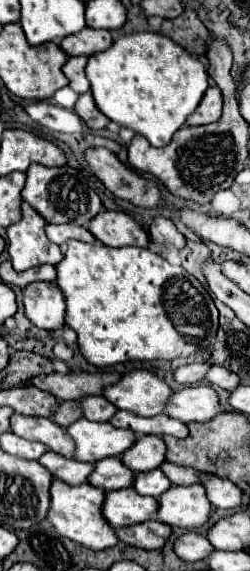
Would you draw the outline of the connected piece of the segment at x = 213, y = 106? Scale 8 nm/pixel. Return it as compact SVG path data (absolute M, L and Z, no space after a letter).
M208 88L204 92L202 102L198 104L198 108L188 116L188 124L190 126L198 126L198 124L212 124L220 118L222 114L222 94L220 88Z

